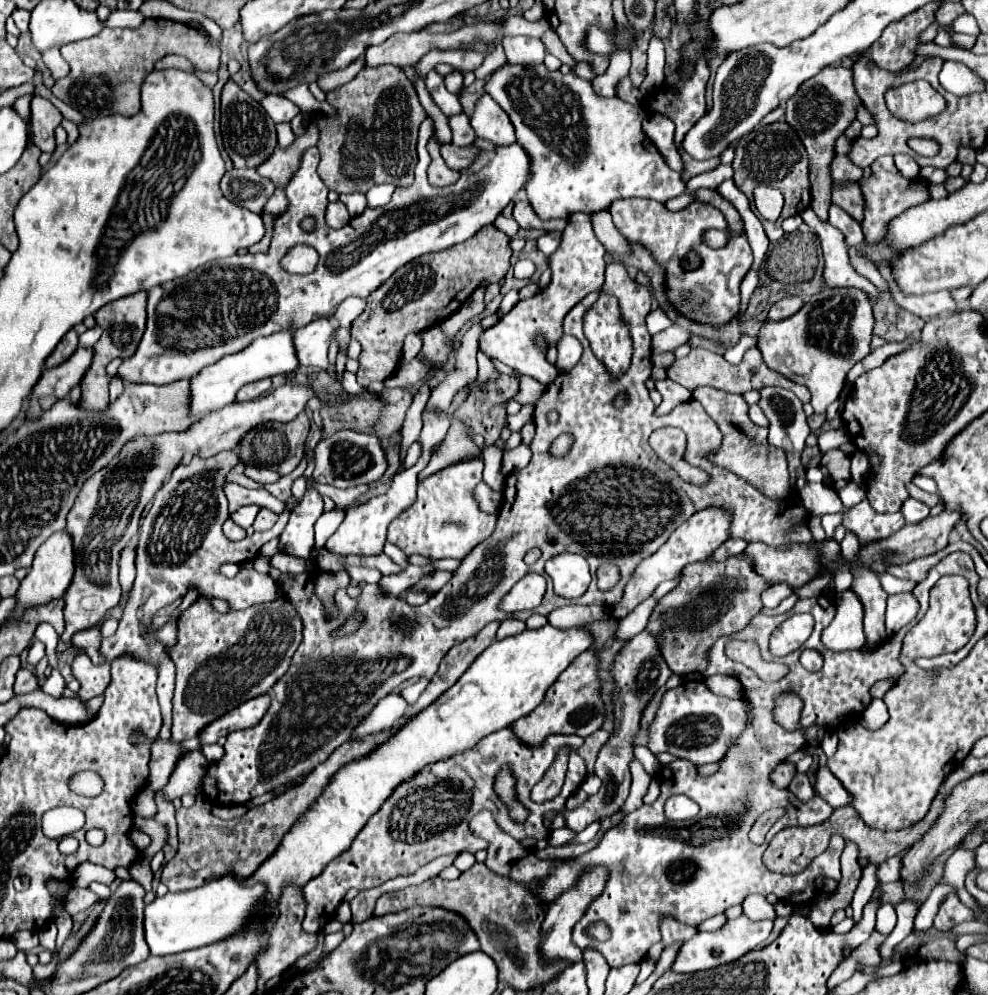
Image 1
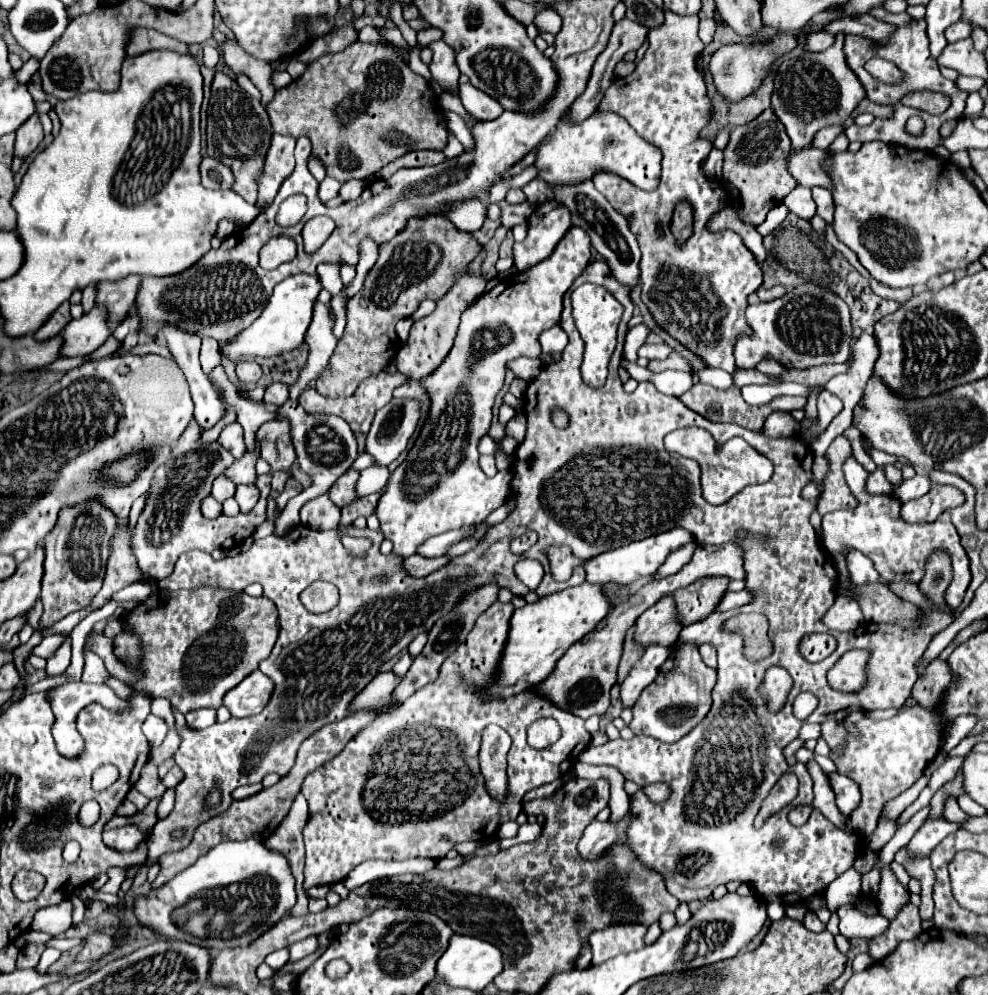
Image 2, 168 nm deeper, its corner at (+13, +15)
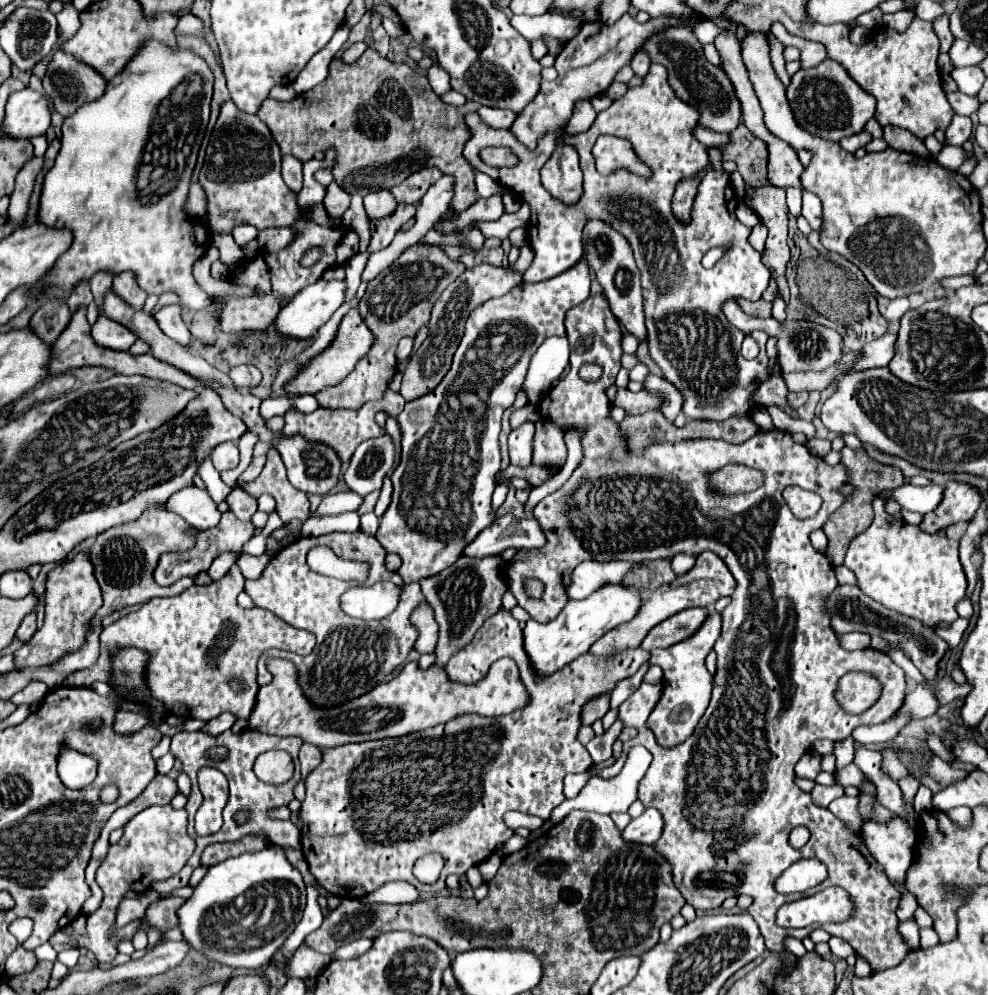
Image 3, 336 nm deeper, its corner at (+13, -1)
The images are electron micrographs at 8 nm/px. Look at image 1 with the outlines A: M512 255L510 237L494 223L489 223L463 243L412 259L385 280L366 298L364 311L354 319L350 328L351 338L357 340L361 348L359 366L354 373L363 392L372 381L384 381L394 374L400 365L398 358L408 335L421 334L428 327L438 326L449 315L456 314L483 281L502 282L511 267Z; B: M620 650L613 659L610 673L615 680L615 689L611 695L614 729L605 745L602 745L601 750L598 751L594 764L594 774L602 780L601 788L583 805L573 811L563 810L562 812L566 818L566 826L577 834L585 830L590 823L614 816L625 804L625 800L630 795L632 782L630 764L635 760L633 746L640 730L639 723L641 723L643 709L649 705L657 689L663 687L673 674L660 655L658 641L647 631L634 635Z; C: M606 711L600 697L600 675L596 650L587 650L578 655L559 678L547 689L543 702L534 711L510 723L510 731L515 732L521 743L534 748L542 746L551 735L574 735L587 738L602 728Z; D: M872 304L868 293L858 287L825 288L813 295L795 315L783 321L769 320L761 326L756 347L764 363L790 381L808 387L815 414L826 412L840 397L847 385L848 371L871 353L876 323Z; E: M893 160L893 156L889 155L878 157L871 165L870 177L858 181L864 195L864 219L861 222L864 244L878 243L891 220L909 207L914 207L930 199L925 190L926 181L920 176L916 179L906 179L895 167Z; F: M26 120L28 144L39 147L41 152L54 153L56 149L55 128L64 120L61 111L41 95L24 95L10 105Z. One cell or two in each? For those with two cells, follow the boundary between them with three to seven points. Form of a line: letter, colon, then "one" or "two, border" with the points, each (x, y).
A: one
B: one
C: one
D: one
E: one
F: two, border (29, 96), (31, 120), (32, 143)

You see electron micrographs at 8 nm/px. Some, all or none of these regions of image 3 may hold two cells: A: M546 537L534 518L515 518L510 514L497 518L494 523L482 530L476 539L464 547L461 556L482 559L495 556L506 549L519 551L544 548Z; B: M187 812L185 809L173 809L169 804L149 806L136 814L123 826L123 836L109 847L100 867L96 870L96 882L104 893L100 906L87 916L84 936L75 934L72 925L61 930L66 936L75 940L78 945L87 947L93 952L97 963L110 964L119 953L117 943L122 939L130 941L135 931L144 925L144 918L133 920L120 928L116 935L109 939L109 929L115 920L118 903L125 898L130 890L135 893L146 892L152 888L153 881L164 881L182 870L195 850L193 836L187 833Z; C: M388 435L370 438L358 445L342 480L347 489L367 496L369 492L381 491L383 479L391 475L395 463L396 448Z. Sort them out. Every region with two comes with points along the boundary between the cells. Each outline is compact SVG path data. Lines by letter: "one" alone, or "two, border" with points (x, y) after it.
A: one
B: one
C: one

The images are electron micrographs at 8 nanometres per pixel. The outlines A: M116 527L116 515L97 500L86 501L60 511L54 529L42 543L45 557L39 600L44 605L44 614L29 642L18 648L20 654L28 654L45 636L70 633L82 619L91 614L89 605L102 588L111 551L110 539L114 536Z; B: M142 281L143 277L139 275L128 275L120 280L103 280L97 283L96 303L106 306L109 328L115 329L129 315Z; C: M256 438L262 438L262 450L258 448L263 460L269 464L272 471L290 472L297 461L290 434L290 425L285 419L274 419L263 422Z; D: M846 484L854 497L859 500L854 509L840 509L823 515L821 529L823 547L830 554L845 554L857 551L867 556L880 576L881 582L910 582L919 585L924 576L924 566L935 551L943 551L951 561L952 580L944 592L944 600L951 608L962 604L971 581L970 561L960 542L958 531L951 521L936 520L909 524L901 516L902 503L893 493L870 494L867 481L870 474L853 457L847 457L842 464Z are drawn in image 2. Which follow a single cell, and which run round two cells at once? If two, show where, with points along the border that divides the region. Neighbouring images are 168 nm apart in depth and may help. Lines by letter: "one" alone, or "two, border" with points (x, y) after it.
A: two, border (88, 607), (86, 606), (68, 613), (54, 623), (43, 636)
B: one
C: one
D: one

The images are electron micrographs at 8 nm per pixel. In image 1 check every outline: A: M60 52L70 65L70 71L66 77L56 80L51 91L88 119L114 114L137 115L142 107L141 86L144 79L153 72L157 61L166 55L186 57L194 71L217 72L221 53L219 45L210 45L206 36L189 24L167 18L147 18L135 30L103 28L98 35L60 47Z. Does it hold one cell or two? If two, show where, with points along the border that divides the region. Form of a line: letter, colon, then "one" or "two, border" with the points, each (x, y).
A: one

